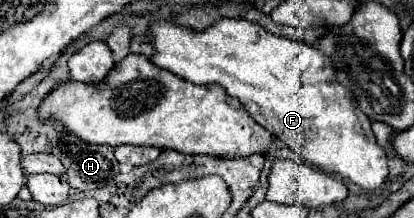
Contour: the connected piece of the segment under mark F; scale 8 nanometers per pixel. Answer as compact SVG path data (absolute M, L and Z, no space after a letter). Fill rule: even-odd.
M158 20L150 26L150 44L156 48L152 62L164 70L170 70L192 84L218 84L230 96L238 98L248 114L276 138L286 142L310 164L340 174L364 190L380 188L388 178L388 158L384 148L378 146L370 128L370 118L360 110L354 94L344 88L336 78L334 62L320 50L290 38L280 38L248 20L218 20L204 32L192 32L186 26L174 26Z

